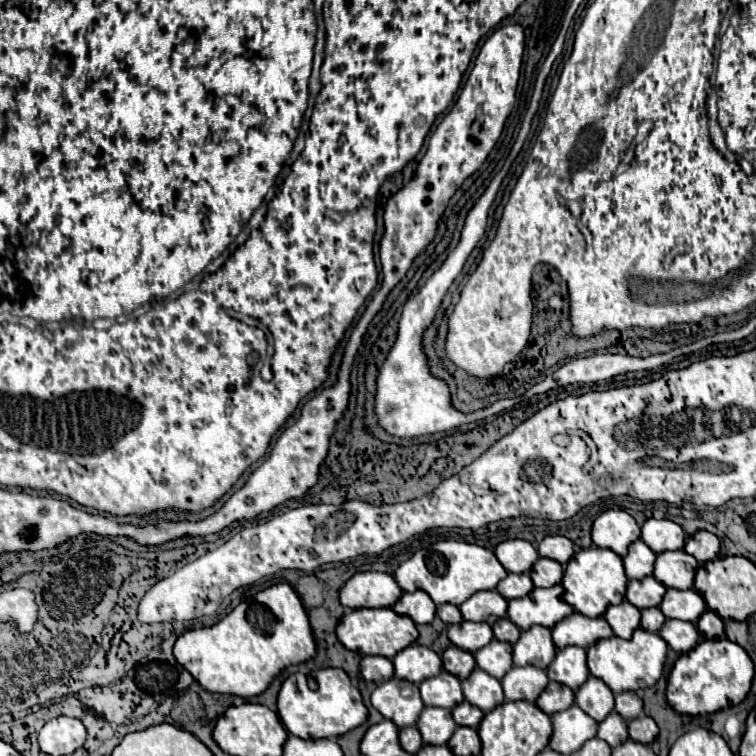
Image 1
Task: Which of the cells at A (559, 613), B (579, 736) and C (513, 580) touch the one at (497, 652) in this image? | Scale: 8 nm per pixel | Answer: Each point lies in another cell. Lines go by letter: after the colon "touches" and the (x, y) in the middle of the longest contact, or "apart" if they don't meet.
A: apart
B: apart
C: apart

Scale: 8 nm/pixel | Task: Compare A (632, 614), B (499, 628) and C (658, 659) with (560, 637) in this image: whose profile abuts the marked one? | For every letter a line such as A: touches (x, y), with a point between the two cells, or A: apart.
A: touches (609, 624)
B: apart
C: touches (599, 640)

